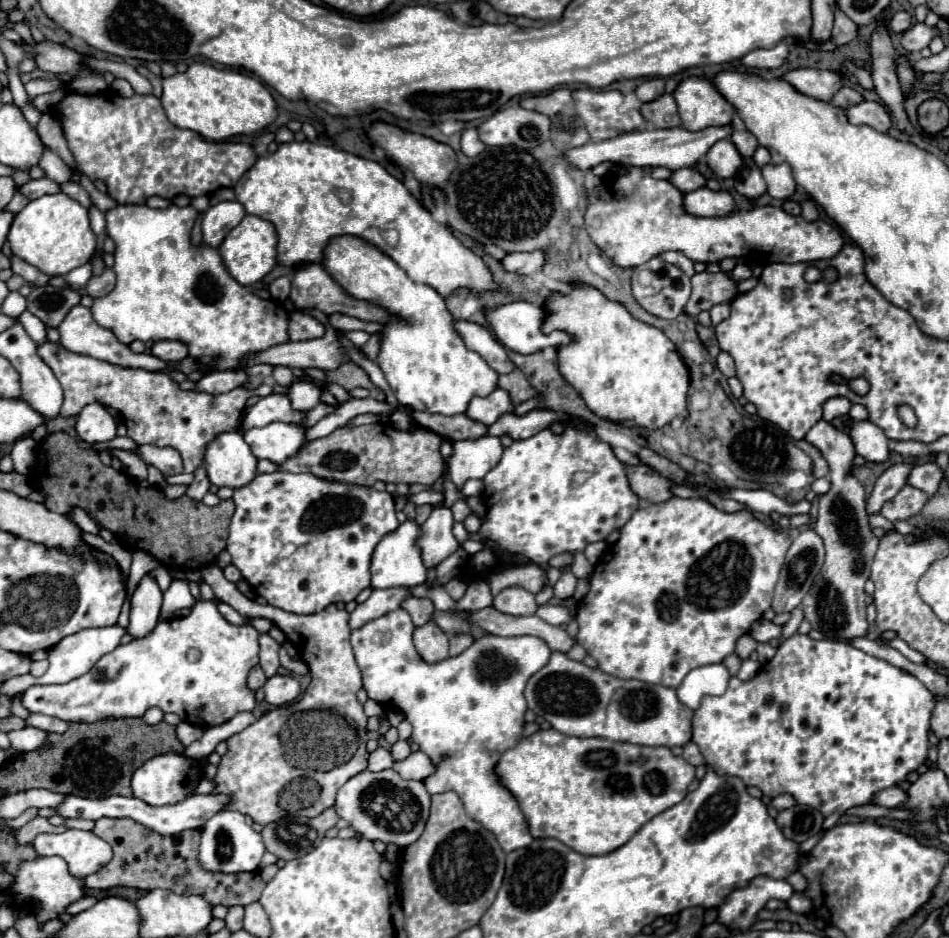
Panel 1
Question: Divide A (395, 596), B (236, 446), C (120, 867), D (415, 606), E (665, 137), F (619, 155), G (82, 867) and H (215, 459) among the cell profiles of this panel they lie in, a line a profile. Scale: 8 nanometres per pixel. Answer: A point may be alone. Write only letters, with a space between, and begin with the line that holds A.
A
B H
C
D
E F
G

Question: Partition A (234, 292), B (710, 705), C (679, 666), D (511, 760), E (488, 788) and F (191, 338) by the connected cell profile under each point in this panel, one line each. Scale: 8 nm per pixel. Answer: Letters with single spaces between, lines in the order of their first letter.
A F
B
C
D
E

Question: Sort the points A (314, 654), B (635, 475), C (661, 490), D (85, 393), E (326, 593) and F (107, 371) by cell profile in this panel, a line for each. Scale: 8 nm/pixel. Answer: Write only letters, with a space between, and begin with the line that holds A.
A
B C
D F
E

